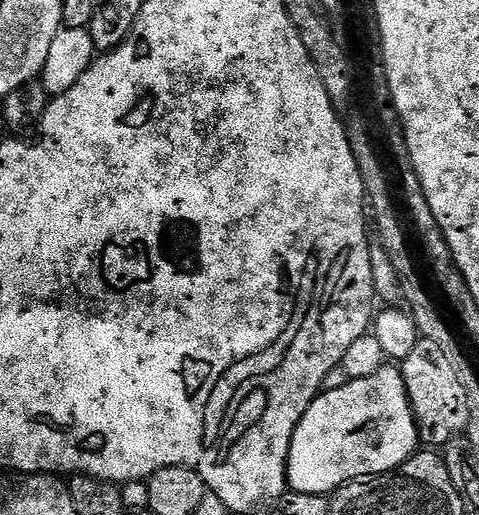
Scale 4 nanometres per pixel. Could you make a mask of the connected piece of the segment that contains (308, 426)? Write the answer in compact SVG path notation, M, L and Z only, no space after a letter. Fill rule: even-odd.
M383 365L372 376L343 381L340 387L316 395L293 433L287 458L287 486L290 490L327 495L355 479L397 469L410 455L415 454L421 440L419 430L415 428L415 414L411 412L411 403L407 399L403 373L398 366L389 366L393 367Z

